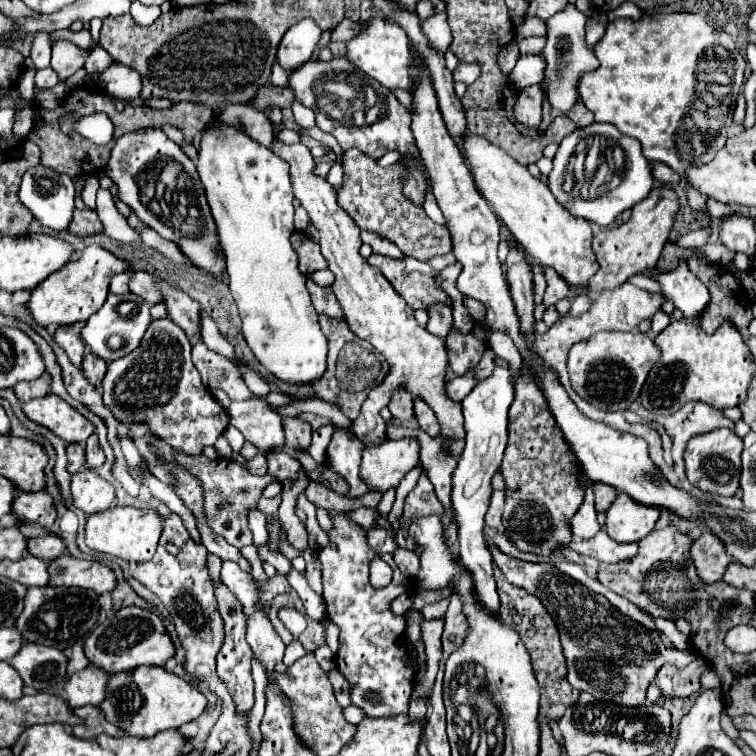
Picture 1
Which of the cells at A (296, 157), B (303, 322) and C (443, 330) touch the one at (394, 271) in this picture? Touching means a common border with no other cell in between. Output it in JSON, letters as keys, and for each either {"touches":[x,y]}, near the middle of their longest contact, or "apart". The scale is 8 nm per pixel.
{"A":{"touches":[390,284]},"B":"apart","C":{"touches":[438,303]}}

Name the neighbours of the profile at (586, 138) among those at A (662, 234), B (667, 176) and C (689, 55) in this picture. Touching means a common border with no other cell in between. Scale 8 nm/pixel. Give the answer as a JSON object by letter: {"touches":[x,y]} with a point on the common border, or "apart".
{"A":{"touches":[643,198]},"B":{"touches":[652,172]},"C":{"touches":[628,136]}}

